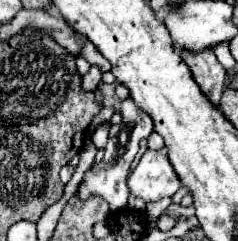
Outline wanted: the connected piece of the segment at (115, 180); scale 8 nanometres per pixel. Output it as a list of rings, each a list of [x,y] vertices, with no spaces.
[[[126,98],[120,106],[120,114],[122,114],[122,122],[118,126],[112,126],[110,128],[110,138],[108,138],[108,144],[104,148],[104,158],[100,164],[92,164],[92,168],[84,174],[84,180],[78,188],[78,194],[80,198],[90,198],[90,196],[102,196],[108,204],[110,204],[110,210],[116,212],[116,210],[122,210],[128,202],[128,196],[130,196],[130,190],[128,190],[128,184],[126,184],[126,178],[128,178],[128,172],[130,172],[130,164],[134,160],[134,156],[138,154],[138,144],[142,138],[148,138],[152,132],[154,132],[154,122],[152,118],[140,110],[132,98]]]

